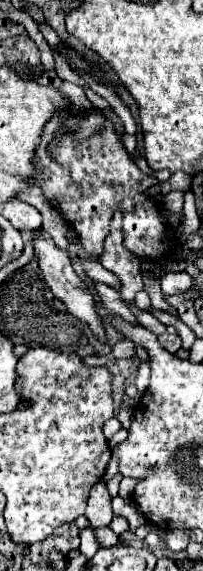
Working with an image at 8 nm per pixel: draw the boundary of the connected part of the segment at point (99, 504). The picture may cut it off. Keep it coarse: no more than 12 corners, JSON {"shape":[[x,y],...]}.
{"shape":[[98,481],[87,501],[94,529],[110,525],[112,507],[106,483]]}

